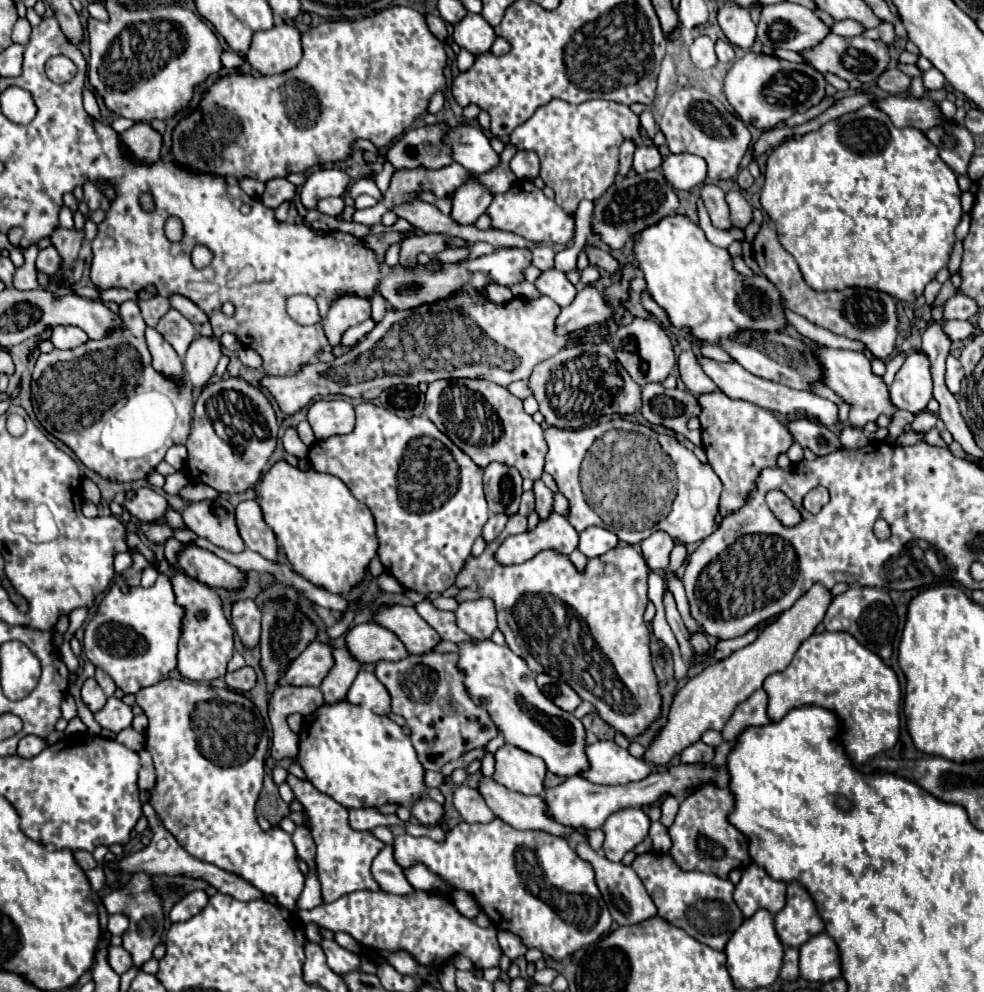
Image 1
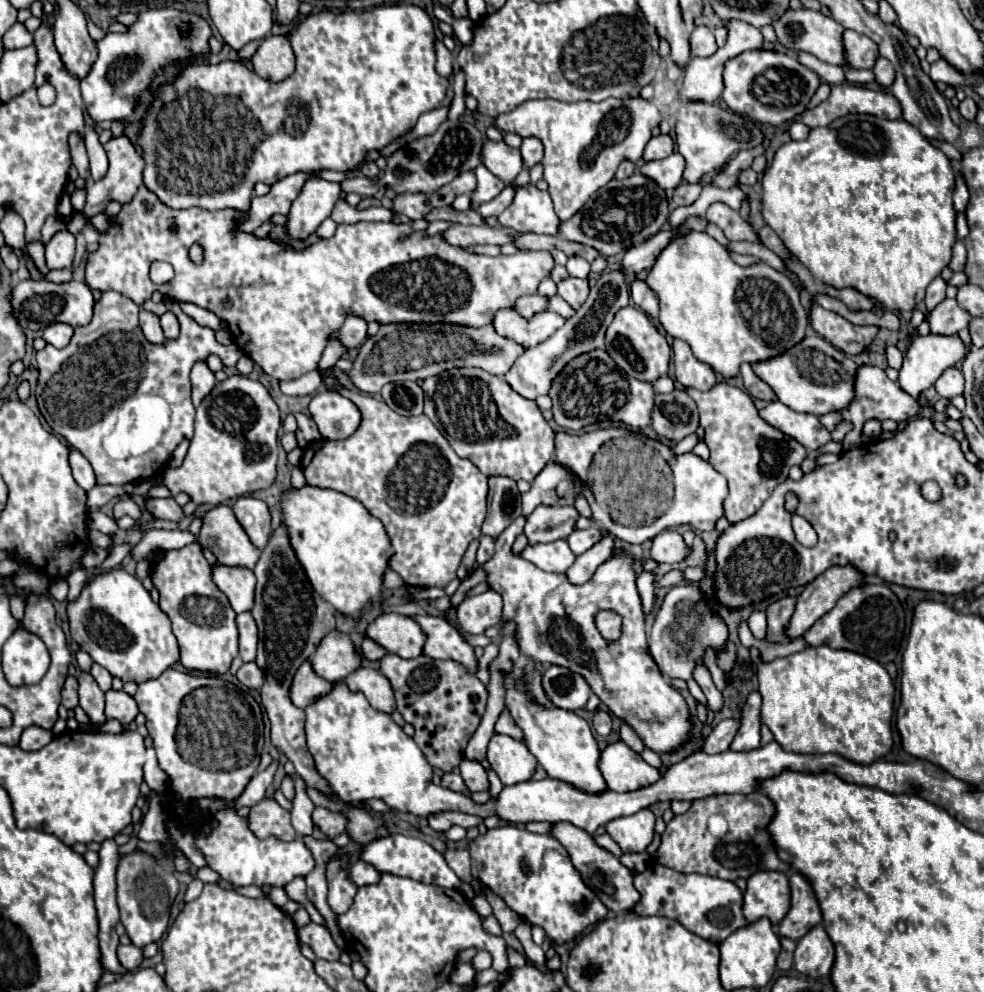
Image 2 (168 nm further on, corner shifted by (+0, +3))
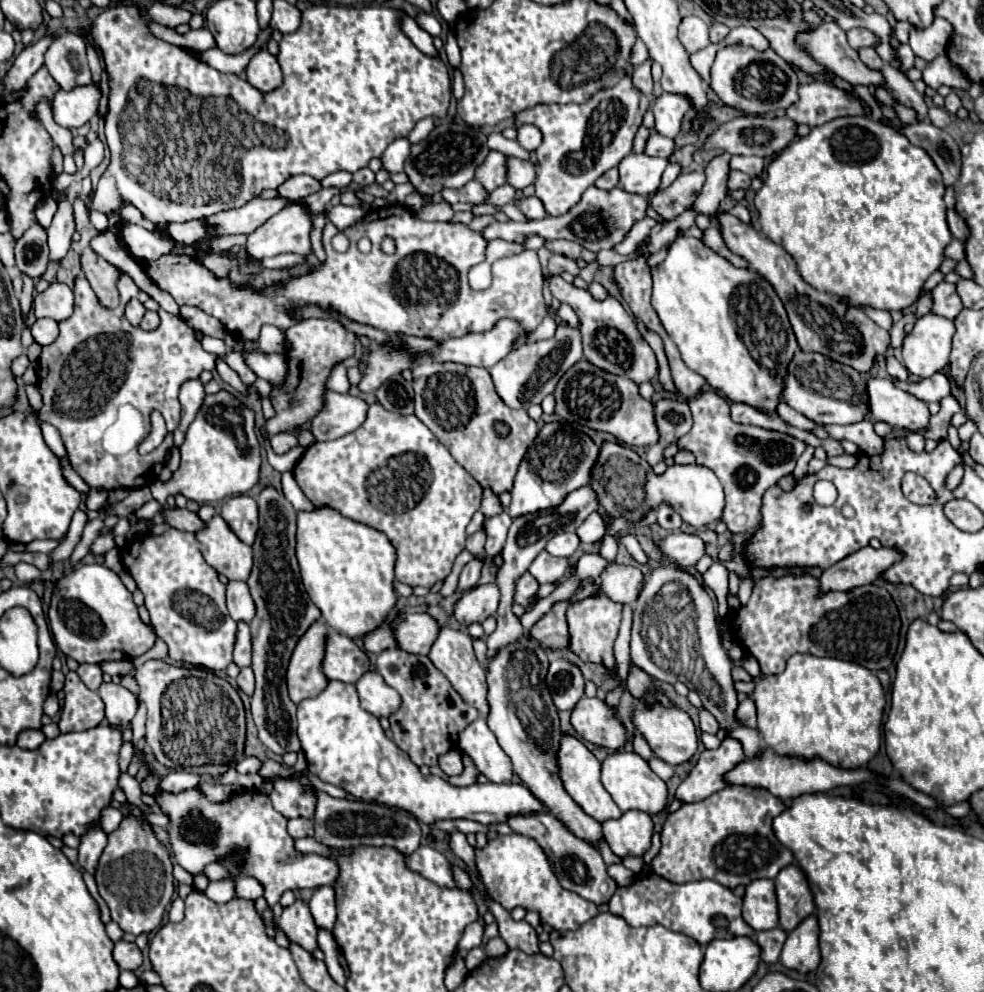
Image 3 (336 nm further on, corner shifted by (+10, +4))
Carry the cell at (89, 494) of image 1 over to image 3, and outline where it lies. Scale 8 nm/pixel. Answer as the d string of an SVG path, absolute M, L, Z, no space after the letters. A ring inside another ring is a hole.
M40 420L40 428L42 428L44 440L46 440L46 444L52 448L52 452L54 452L58 458L66 458L66 448L64 448L64 444L62 444L62 440L60 440L60 432L58 432L52 424L42 422L42 420Z

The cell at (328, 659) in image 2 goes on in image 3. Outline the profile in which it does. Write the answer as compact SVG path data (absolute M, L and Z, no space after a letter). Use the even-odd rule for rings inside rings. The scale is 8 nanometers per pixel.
M328 628L326 656L324 656L324 674L328 680L340 680L354 684L370 668L368 654L356 646L356 642L332 628Z

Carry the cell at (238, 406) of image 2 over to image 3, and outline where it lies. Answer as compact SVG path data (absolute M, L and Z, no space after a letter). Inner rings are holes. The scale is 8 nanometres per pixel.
M226 390L206 396L196 420L186 432L180 452L182 462L172 480L154 482L150 486L154 500L158 500L162 506L170 494L178 492L188 500L196 500L198 504L246 494L258 482L260 474L260 442L254 430L254 412Z

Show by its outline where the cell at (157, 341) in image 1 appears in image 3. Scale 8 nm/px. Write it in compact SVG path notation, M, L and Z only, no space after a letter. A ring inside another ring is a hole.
M132 298L132 300L126 304L126 318L128 318L128 322L130 322L132 326L138 326L138 324L140 324L144 312L146 312L146 308L142 306L142 302L140 302L138 298Z

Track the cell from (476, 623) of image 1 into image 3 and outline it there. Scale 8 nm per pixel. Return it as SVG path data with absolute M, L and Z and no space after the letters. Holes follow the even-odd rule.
M496 584L476 586L464 596L460 596L460 600L454 606L454 618L464 626L472 622L484 622L488 616L496 614L498 602L500 602L500 592Z

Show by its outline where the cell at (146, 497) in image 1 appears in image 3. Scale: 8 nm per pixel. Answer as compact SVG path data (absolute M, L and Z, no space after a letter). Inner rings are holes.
M174 508L174 510L164 510L164 520L168 526L184 530L184 532L200 532L202 528L206 528L206 522L200 520L200 516L196 512L190 510L182 510L182 508Z

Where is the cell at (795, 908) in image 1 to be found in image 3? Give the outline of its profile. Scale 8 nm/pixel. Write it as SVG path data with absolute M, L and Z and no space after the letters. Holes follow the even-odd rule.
M796 864L786 866L774 878L774 884L776 884L776 896L780 908L780 926L786 932L790 932L816 910L814 896L806 880L806 874Z

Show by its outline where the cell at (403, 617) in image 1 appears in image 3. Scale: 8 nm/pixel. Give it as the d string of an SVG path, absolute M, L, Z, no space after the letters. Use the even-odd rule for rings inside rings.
M442 628L428 658L432 660L432 664L450 680L452 688L462 696L462 700L466 700L466 704L470 704L472 708L478 710L480 716L488 716L490 706L488 706L488 698L486 698L486 676L484 676L484 668L478 664L474 650L472 650L472 638L464 632L452 630L452 628Z

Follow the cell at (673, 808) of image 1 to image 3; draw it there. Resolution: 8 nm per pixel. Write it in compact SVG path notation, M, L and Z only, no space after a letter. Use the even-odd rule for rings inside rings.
M724 738L718 750L704 750L700 754L698 764L686 776L686 780L678 786L676 798L684 802L700 802L714 792L726 788L726 772L736 768L742 760L746 760L742 746L734 738Z

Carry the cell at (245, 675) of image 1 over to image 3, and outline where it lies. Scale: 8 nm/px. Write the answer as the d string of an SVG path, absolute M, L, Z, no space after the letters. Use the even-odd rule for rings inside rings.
M242 668L236 682L238 682L238 686L244 694L252 696L252 692L254 692L254 672L252 672L252 668Z

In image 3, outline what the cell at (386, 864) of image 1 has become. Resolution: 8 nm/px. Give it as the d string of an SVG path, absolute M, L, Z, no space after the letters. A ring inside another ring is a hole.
M152 770L142 782L142 794L150 794L156 798L156 804L160 806L162 814L168 816L170 824L166 828L168 832L168 844L170 850L174 854L176 864L180 864L184 870L188 870L190 874L202 874L204 866L212 864L212 862L224 862L226 856L230 854L240 854L240 864L238 864L238 872L244 876L252 876L256 878L262 888L264 888L264 898L268 902L268 906L272 908L274 904L278 904L280 896L286 890L300 890L300 888L318 888L318 886L326 886L326 884L334 884L336 876L338 876L338 866L336 862L332 862L330 858L318 856L318 854L302 854L294 848L294 840L290 838L290 834L286 832L286 818L274 810L270 798L266 794L262 794L256 788L244 788L242 792L234 792L232 798L228 802L210 802L206 798L206 794L198 788L190 788L178 794L172 792L164 792L160 790L160 780L162 776Z

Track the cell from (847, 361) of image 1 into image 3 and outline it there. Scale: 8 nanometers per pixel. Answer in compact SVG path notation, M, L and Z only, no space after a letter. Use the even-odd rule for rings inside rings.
M868 380L868 396L872 418L906 432L922 432L928 428L930 410L926 402L896 388L892 380Z

